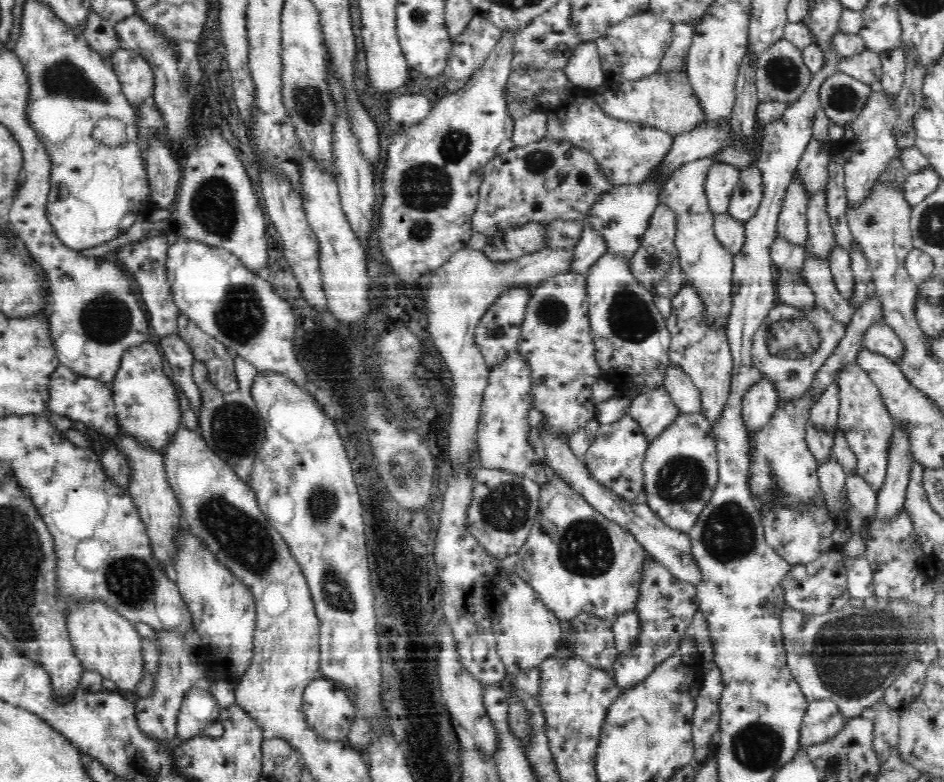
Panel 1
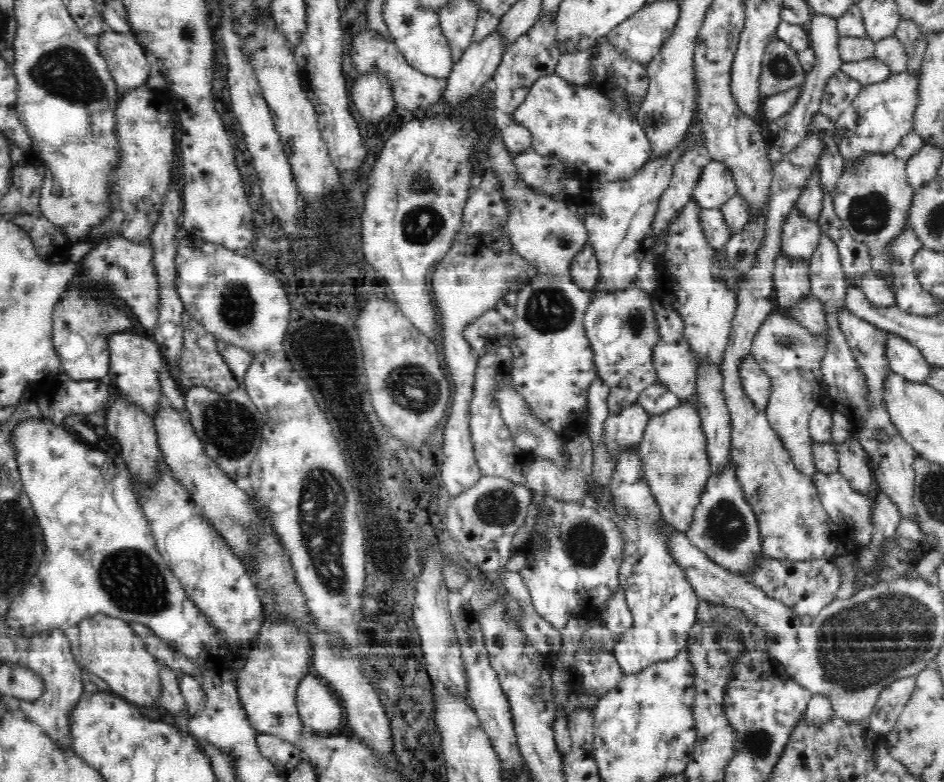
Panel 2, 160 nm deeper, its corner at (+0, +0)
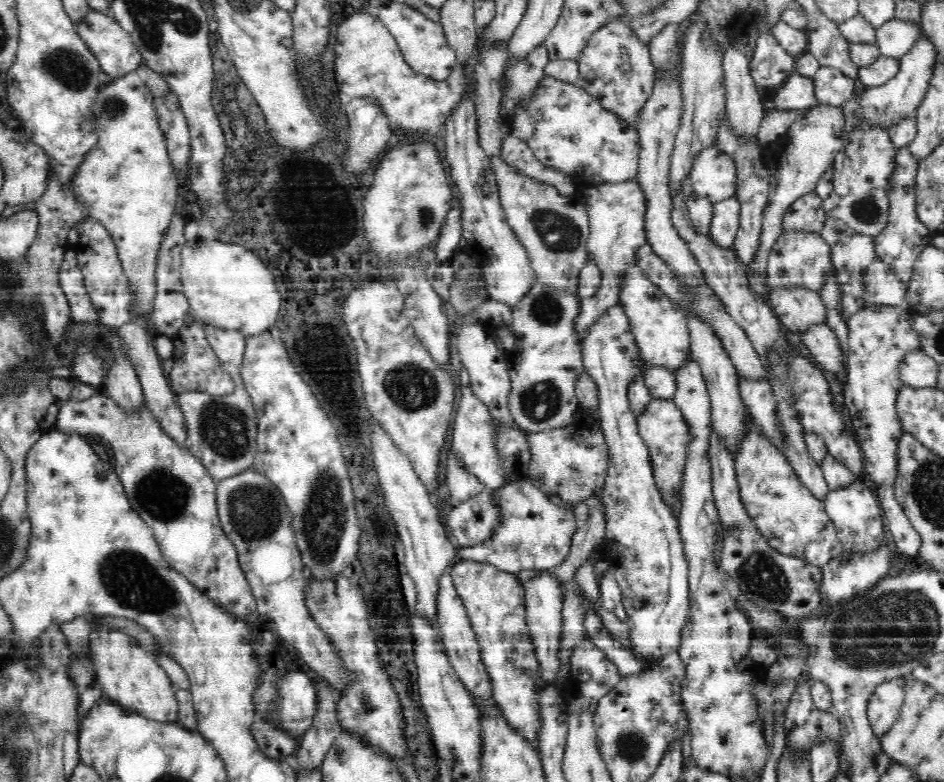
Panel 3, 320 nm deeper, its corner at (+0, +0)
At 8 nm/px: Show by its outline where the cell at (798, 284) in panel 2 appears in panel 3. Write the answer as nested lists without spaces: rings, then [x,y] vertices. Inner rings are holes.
[[[805,286],[770,287],[768,304],[779,318],[783,329],[800,337],[812,322],[824,321],[824,307],[818,291]]]

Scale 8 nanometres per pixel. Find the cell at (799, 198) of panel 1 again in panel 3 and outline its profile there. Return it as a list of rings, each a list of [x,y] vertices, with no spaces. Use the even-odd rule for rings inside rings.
[[[785,230],[774,247],[769,260],[769,286],[778,288],[792,288],[792,286],[805,286],[818,290],[822,284],[823,273],[830,264],[831,248],[826,244],[820,232],[811,230]]]

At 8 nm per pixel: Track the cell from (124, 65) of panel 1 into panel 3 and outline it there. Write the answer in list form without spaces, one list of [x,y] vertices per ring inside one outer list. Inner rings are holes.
[[[90,11],[84,22],[78,26],[78,31],[108,76],[122,79],[134,74],[142,64],[146,66],[143,54],[113,16]]]

